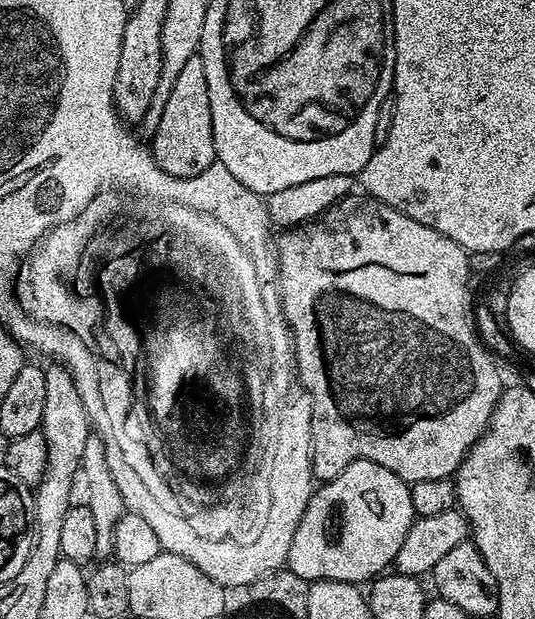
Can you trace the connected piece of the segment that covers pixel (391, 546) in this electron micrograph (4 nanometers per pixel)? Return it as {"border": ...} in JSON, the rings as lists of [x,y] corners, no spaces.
{"border":[[[365,458],[351,462],[334,480],[317,485],[298,520],[294,540],[290,540],[287,569],[293,570],[305,582],[350,582],[368,584],[385,573],[395,563],[398,548],[406,540],[416,513],[410,500],[409,483],[403,482],[390,468],[374,464]]]}

